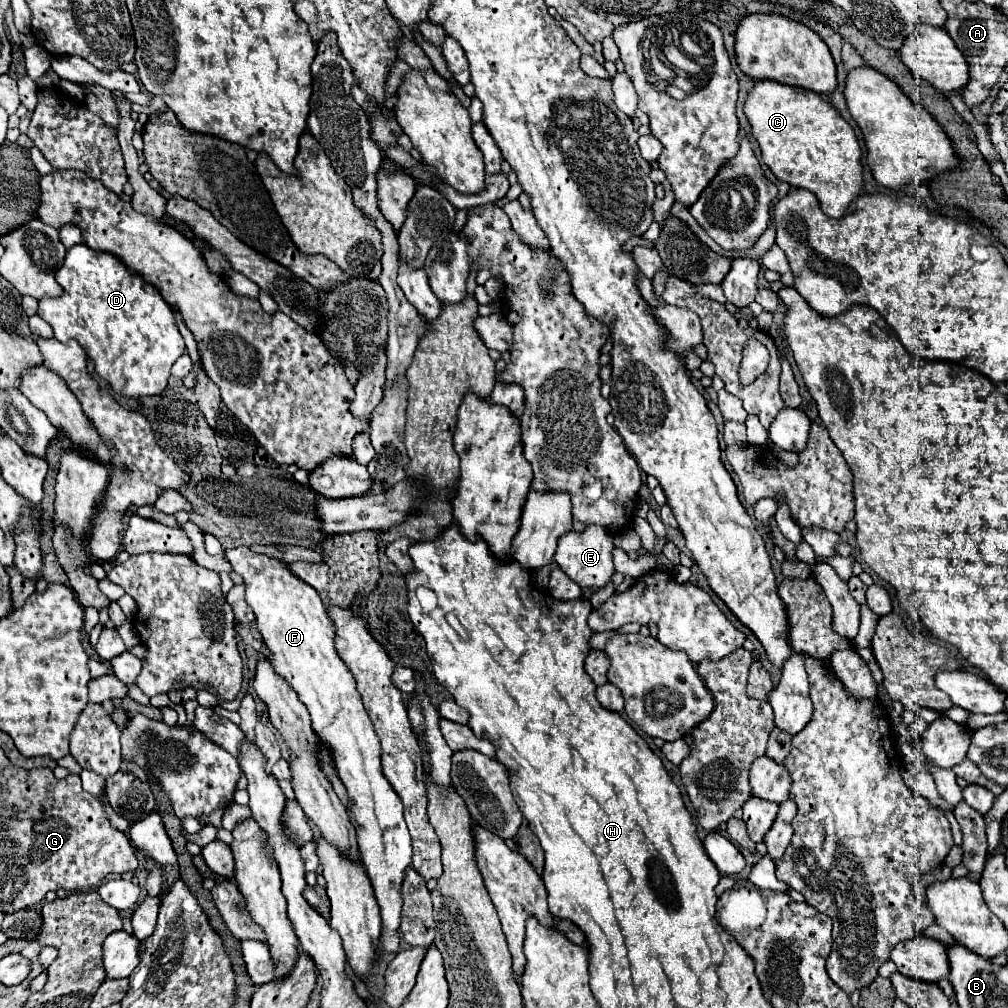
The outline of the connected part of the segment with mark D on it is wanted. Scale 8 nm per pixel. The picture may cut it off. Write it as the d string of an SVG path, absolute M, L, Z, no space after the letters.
M76 244L68 250L62 268L56 272L56 280L62 284L64 294L38 302L38 316L54 328L54 338L60 342L76 340L88 358L94 360L96 374L106 380L116 394L132 398L160 394L166 388L172 364L186 352L172 308L164 302L160 292L134 272L126 270L116 256L96 252L86 244Z

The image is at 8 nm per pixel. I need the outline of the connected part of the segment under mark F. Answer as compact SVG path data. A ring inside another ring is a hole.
M238 546L232 550L226 550L226 558L234 566L234 570L244 578L246 586L246 602L252 606L256 614L256 626L258 632L264 640L264 646L270 650L270 664L274 672L288 682L288 686L298 694L298 700L308 708L310 718L312 718L312 730L316 732L318 740L326 750L330 752L330 758L334 762L334 770L342 784L346 786L348 792L348 816L350 822L356 828L358 834L358 848L362 856L362 864L368 872L368 878L374 886L374 894L380 906L380 916L382 916L382 932L380 932L380 942L378 950L380 952L398 952L400 938L398 938L398 928L400 928L400 910L402 910L402 880L406 868L412 864L412 844L410 844L410 832L406 828L404 816L402 816L402 800L398 794L392 790L390 782L382 774L380 766L380 740L378 734L374 732L374 726L362 706L360 694L356 690L356 680L350 674L348 666L338 658L338 652L334 648L334 622L330 620L318 592L312 586L306 586L306 582L294 578L286 570L286 564L274 558L268 558L264 554L254 554L250 552L248 546Z

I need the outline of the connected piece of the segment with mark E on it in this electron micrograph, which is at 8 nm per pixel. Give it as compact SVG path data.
M586 526L582 532L568 532L558 538L554 562L560 566L560 570L572 578L580 588L602 588L614 574L612 564L612 532L604 526Z

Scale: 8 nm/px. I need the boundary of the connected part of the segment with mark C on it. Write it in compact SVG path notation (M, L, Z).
M756 80L746 96L744 114L750 122L752 136L760 146L762 160L772 170L772 174L778 180L788 182L790 186L810 190L818 198L822 212L826 212L830 218L842 218L850 202L858 196L862 188L862 164L860 164L862 150L854 130L838 114L838 110L830 102L826 102L824 96L812 90L786 86L776 80Z

